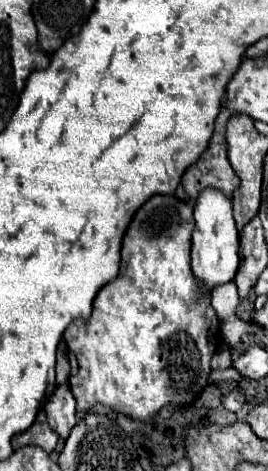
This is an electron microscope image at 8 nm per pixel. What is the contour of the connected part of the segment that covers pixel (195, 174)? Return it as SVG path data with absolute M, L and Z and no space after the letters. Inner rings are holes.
M222 108L218 118L216 118L216 130L214 136L206 148L206 152L198 158L196 164L192 164L184 176L182 176L182 186L190 196L190 202L196 200L198 192L202 188L220 188L228 196L232 196L232 190L240 184L236 178L236 172L232 170L228 156L226 156L226 124L230 120L232 112Z

